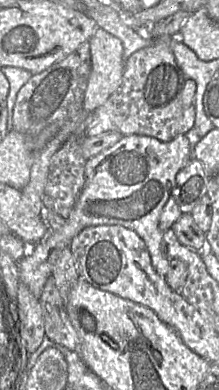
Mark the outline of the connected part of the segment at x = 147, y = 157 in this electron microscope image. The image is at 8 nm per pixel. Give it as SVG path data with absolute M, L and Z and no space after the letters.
M126 135L111 148L87 160L85 184L69 217L60 229L49 229L41 241L28 245L27 254L18 262L19 281L39 299L51 276L53 251L70 248L74 237L84 228L101 225L118 225L134 231L144 241L156 272L166 277L169 260L162 251L164 232L159 228L159 218L170 198L177 173L190 160L191 149L185 135L170 142Z

